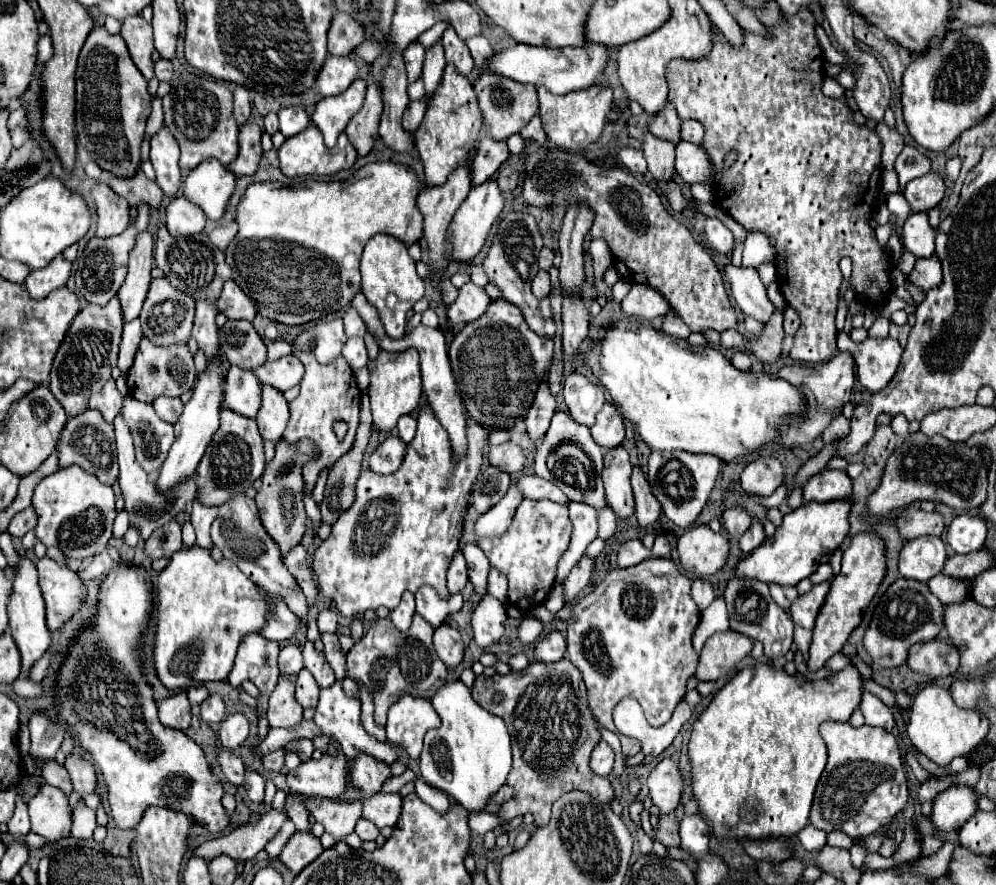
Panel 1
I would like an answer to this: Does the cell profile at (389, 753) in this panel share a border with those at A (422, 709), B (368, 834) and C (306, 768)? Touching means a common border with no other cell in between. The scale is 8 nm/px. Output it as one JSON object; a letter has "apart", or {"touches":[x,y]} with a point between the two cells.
{"A":{"touches":[394,744]},"B":"apart","C":{"touches":[342,750]}}

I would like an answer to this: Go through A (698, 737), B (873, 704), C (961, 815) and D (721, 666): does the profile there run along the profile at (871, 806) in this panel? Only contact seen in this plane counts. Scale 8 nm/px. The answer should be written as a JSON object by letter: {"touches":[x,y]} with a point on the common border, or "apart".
{"A":{"touches":[826,759]},"B":{"touches":[879,726]},"C":"apart","D":"apart"}

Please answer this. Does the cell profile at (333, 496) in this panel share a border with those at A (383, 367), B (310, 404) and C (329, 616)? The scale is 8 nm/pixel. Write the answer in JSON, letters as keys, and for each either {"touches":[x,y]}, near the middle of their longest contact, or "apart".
{"A":{"touches":[371,410]},"B":{"touches":[355,433]},"C":"apart"}

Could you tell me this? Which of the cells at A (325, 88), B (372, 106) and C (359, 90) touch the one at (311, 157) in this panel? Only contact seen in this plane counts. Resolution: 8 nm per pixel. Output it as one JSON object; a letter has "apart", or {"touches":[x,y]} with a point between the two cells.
{"A":"apart","B":{"touches":[351,144]},"C":{"touches":[323,139]}}

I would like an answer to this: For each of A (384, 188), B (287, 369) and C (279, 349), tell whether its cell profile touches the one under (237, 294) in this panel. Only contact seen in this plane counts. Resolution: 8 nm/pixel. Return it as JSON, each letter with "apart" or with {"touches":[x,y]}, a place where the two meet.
{"A":{"touches":[244,293]},"B":"apart","C":"apart"}

